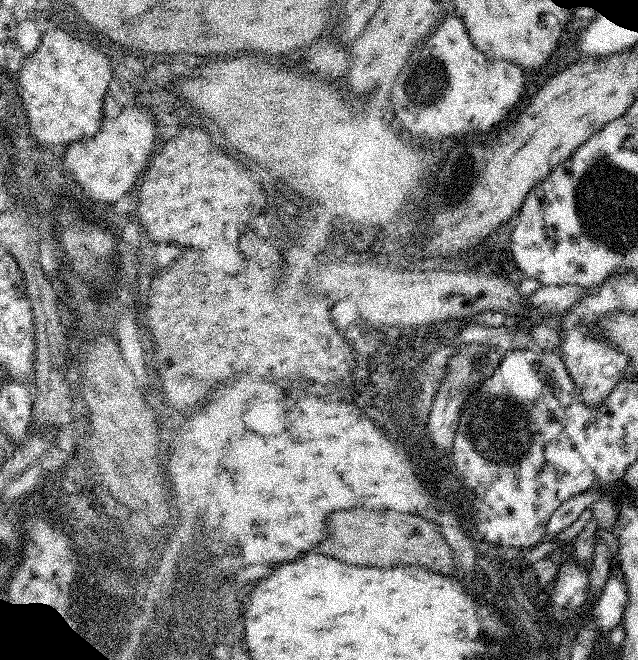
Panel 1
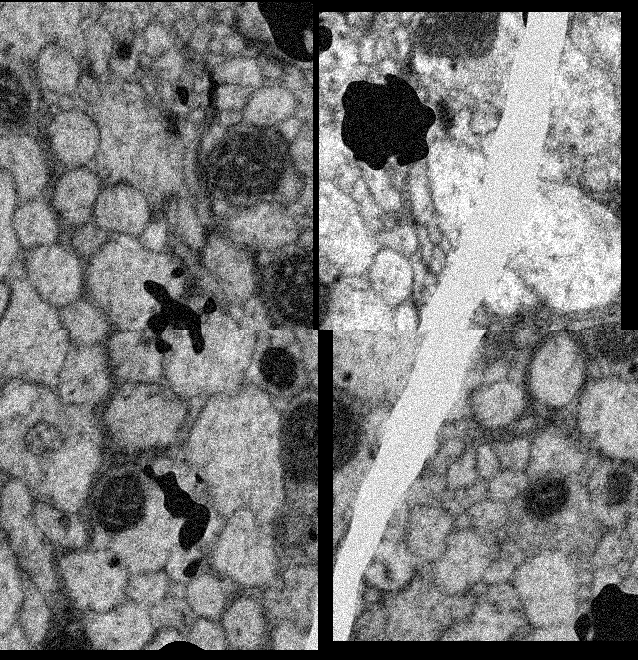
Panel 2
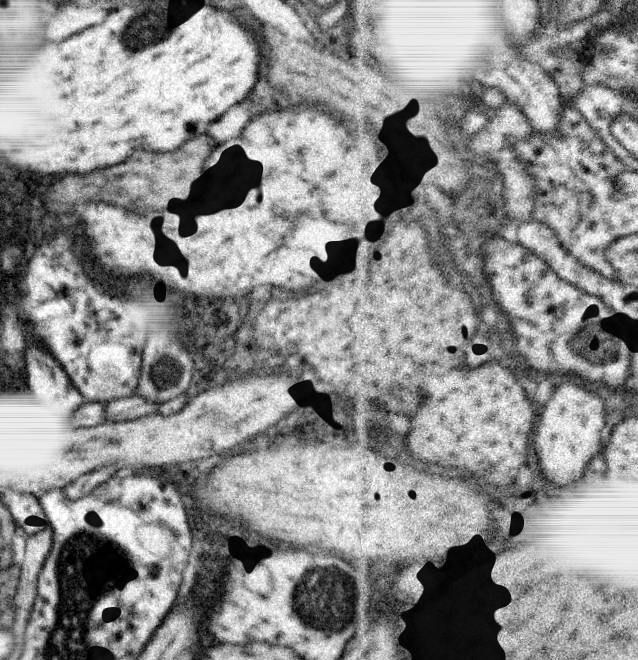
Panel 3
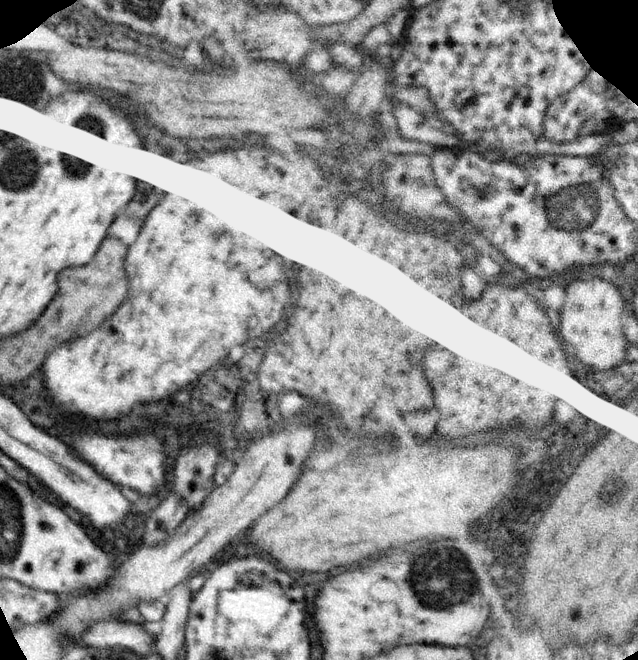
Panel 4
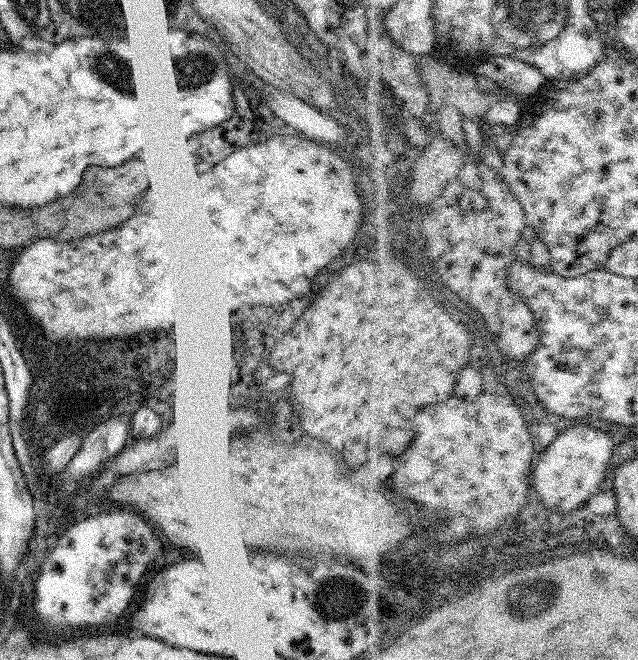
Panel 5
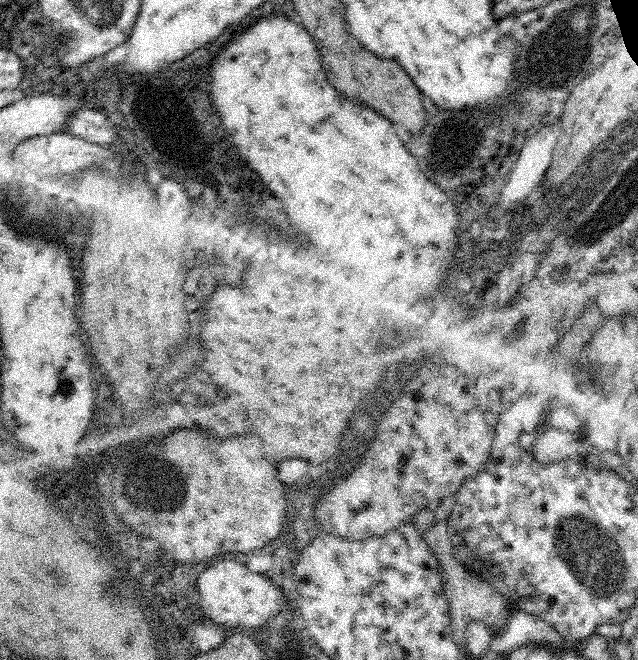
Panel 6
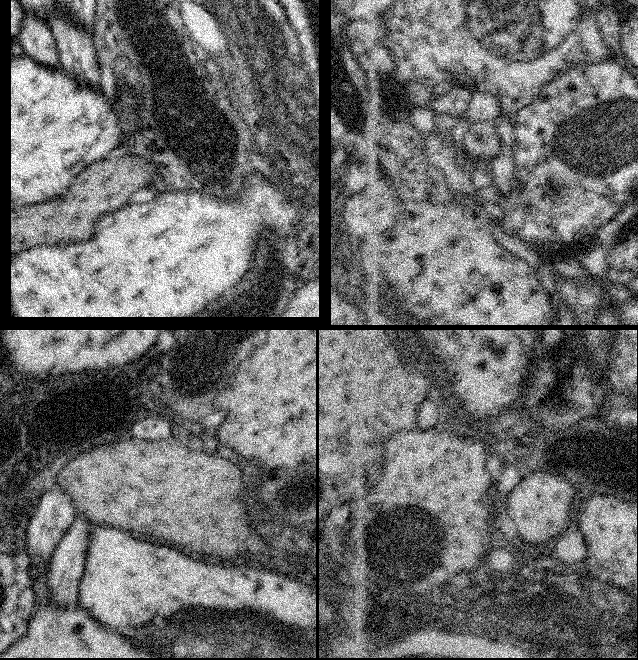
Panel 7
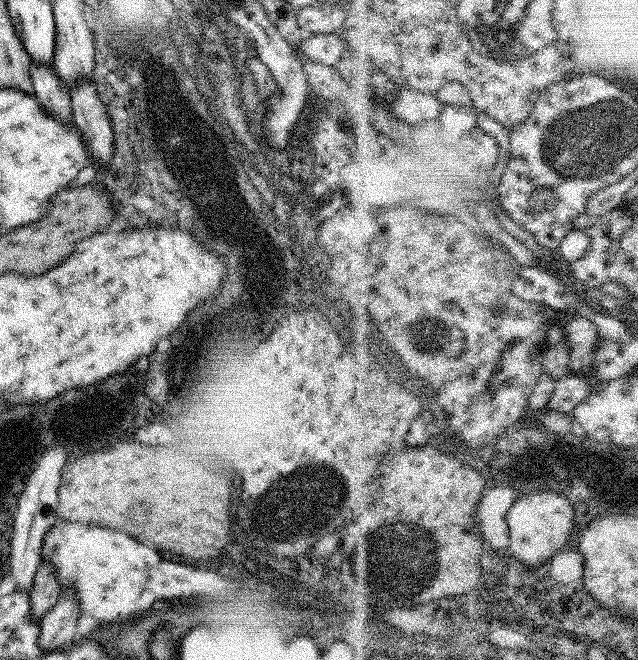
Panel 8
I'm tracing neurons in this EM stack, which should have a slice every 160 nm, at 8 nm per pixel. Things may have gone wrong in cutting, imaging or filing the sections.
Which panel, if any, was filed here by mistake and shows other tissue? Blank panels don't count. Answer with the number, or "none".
2

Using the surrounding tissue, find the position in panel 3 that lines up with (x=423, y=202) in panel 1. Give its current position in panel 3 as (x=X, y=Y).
(x=277, y=489)

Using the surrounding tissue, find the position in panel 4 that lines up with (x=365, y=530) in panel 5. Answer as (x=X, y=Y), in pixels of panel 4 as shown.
(x=437, y=508)

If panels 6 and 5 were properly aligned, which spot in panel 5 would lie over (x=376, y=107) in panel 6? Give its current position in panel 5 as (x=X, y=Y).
(x=105, y=212)

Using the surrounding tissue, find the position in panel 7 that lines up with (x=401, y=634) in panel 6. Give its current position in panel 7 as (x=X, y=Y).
(x=627, y=340)

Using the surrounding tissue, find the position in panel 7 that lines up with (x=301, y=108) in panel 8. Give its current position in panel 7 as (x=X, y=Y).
(x=311, y=94)

